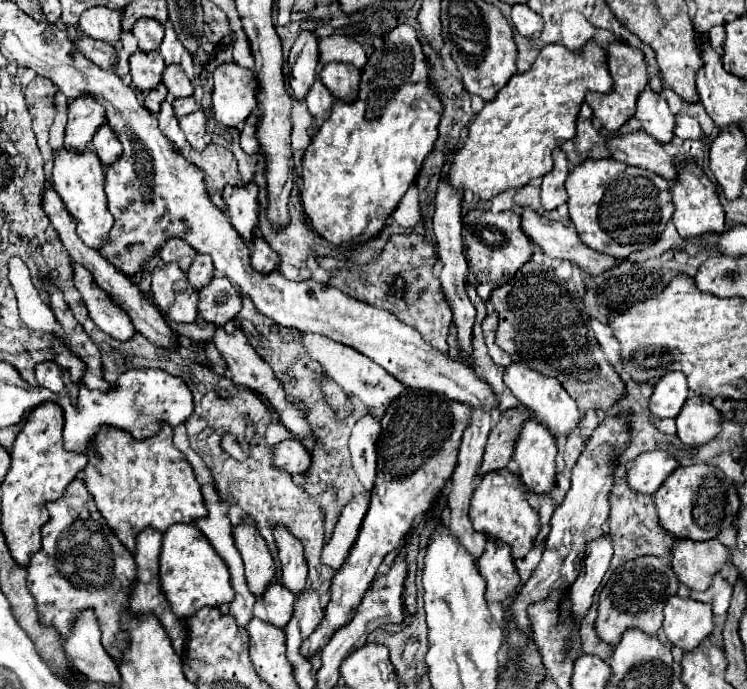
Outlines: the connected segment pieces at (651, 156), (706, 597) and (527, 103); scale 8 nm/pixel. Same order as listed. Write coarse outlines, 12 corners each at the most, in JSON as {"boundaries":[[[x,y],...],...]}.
{"boundaries":[[[643,130],[611,138],[611,158],[677,180],[675,160]],[[717,574],[707,592],[691,592],[699,602],[709,602],[713,614],[725,614],[731,586]],[[597,42],[545,46],[469,124],[449,180],[491,200],[553,170],[587,92]]]}

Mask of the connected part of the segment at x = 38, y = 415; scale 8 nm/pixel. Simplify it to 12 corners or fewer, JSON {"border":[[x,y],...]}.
{"border":[[63,410],[29,414],[1,484],[1,528],[19,566],[41,544],[45,504],[87,466],[63,448]]}

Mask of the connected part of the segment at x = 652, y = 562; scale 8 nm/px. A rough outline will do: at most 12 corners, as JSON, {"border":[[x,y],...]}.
{"border":[[643,556],[613,572],[599,594],[597,636],[617,646],[637,628],[655,636],[679,580]]}

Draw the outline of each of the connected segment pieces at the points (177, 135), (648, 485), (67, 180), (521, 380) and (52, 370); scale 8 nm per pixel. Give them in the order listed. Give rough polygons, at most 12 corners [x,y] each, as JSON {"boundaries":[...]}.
{"boundaries":[[[161,104],[157,120],[161,132],[177,152],[183,152],[187,140],[179,128],[173,108]],[[663,450],[637,456],[627,468],[635,492],[653,494],[679,460]],[[61,148],[51,176],[77,220],[99,250],[115,224],[105,170],[95,152]],[[525,362],[503,382],[549,428],[569,434],[581,412],[557,378]],[[57,362],[37,364],[37,382],[51,392],[63,392]]]}

